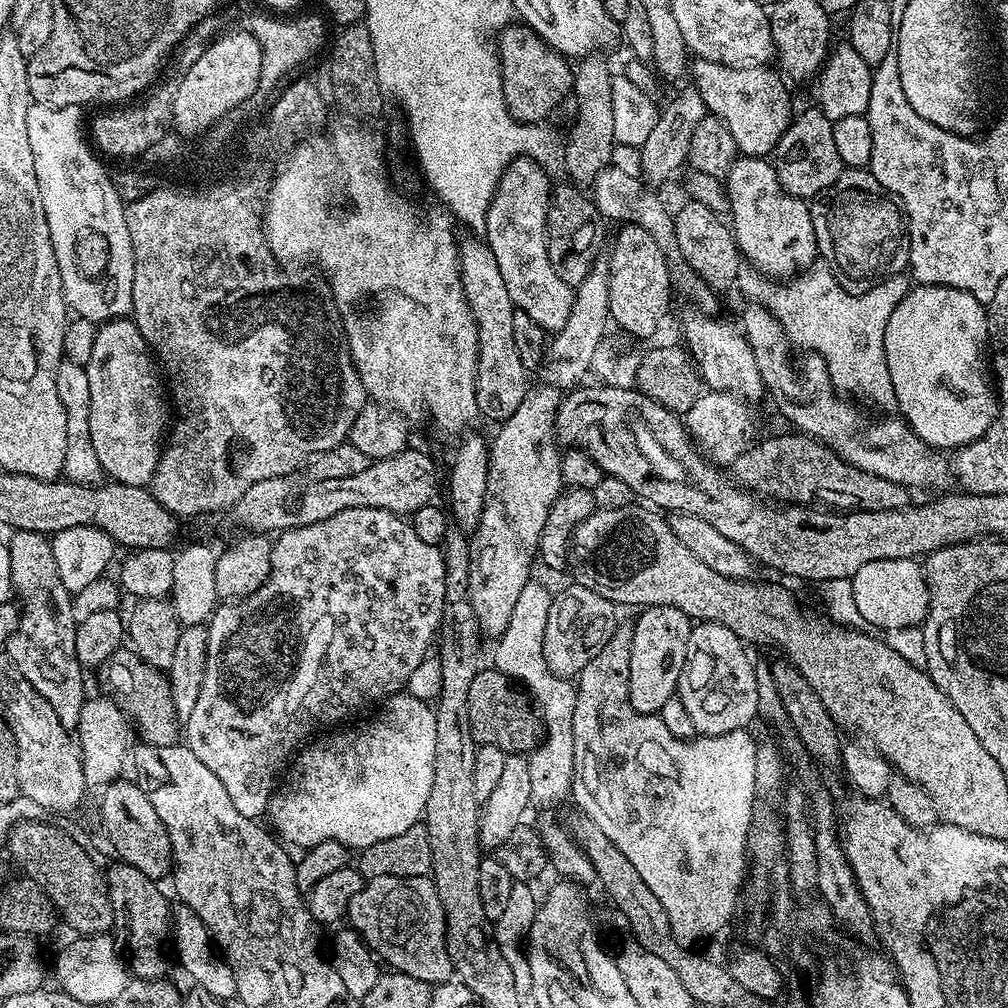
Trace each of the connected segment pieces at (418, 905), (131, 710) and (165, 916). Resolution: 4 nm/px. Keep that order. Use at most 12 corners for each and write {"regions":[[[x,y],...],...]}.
{"regions":[[[428,876],[371,877],[346,920],[389,969],[453,979]],[[131,647],[108,659],[110,696],[146,744],[177,743],[169,677]],[[106,872],[115,935],[137,980],[167,977],[173,909],[157,881]]]}

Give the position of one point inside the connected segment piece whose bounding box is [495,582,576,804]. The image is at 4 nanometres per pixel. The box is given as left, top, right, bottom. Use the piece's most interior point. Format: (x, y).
(520, 656)

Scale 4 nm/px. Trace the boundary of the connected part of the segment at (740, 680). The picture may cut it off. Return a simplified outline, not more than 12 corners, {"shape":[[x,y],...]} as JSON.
{"shape":[[697,623],[678,695],[702,736],[758,716],[756,664],[724,624]]}

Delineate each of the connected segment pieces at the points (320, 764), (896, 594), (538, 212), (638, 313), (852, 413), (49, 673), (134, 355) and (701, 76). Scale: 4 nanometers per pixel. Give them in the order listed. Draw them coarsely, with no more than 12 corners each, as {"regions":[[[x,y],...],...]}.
{"regions":[[[408,690],[317,735],[268,799],[285,845],[421,823],[436,714]],[[915,559],[866,562],[850,579],[865,625],[923,625]],[[517,158],[486,214],[486,242],[519,311],[545,333],[576,293],[548,253],[553,181]],[[625,223],[608,260],[609,317],[652,336],[674,277],[641,224]],[[761,304],[738,319],[797,433],[903,488],[947,489],[943,451],[903,419],[871,424],[826,362],[792,361]],[[16,530],[10,652],[26,682],[77,727],[86,672],[72,596],[45,533]],[[136,321],[96,329],[90,442],[105,477],[151,485],[170,408]],[[693,59],[737,153],[775,153],[794,119],[775,67]]]}

